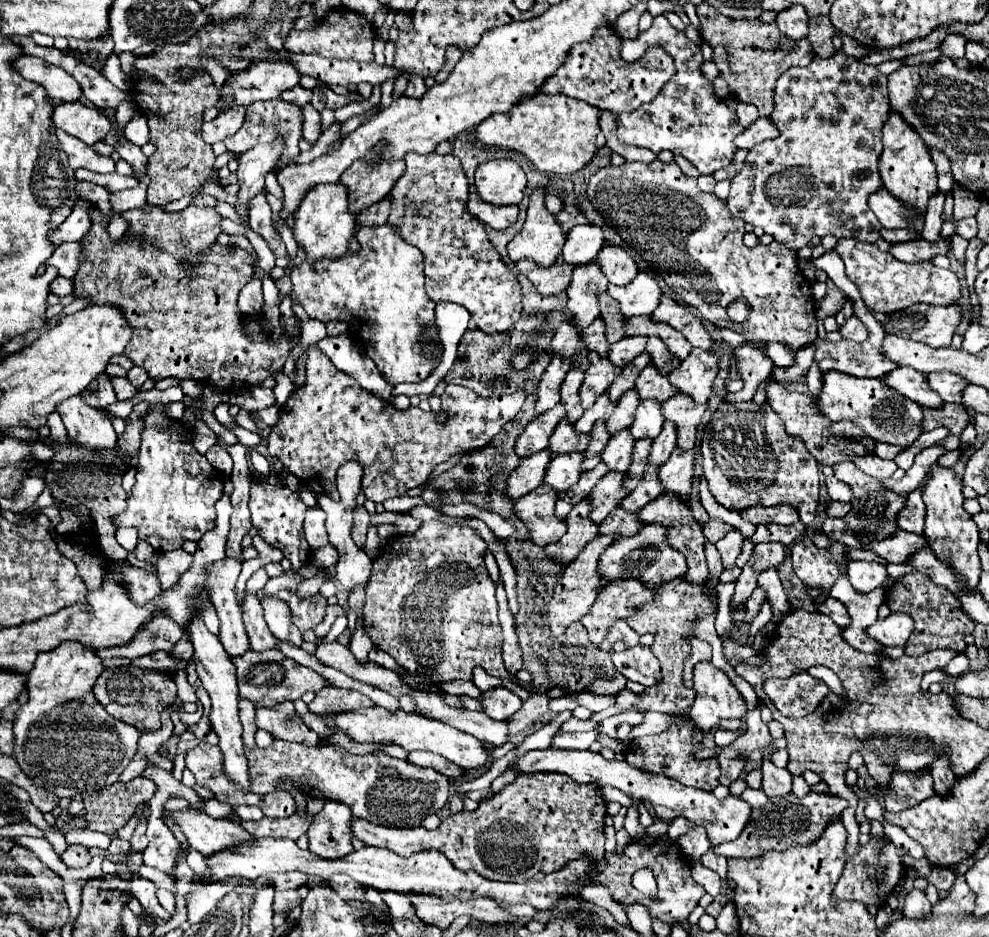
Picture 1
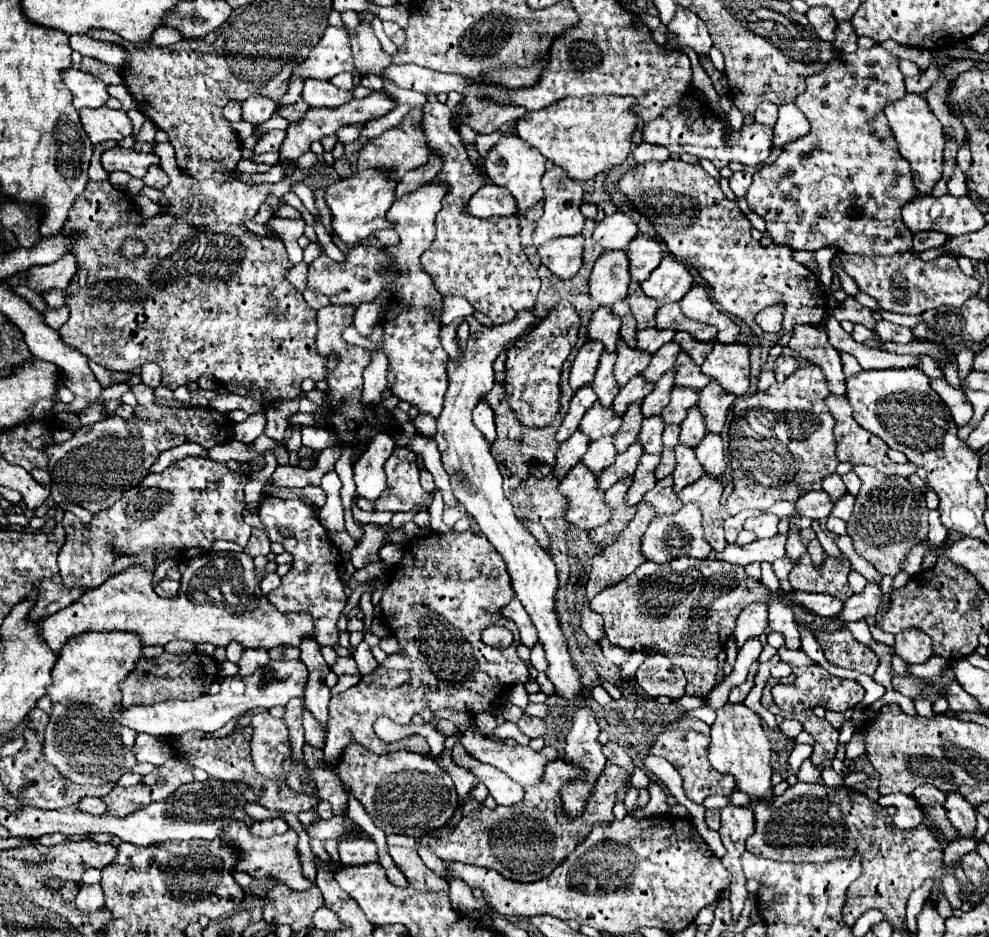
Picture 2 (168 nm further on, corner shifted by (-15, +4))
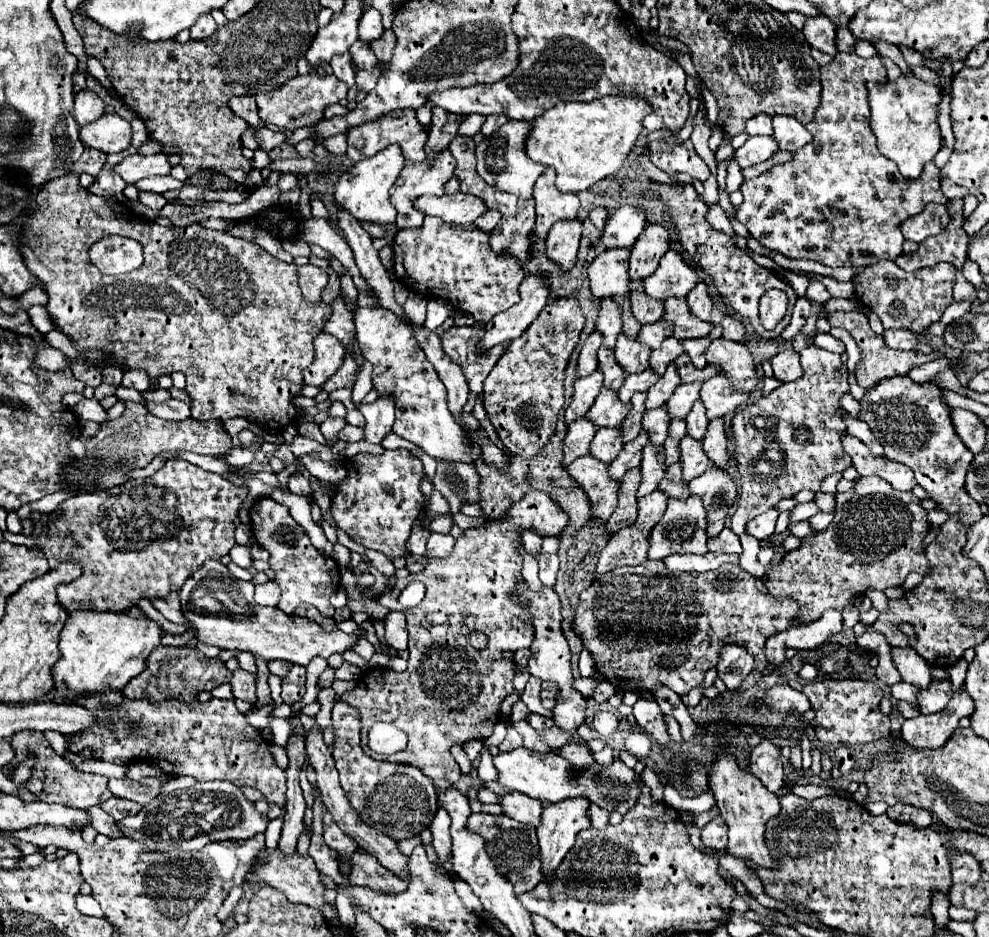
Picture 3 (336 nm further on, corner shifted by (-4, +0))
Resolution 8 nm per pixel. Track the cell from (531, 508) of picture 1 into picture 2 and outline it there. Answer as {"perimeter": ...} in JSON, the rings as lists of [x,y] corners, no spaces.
{"perimeter":[[[584,464],[570,468],[566,478],[558,484],[558,492],[568,498],[568,524],[592,530],[610,518],[610,506],[604,504],[604,494],[596,490],[596,474],[588,472]]]}

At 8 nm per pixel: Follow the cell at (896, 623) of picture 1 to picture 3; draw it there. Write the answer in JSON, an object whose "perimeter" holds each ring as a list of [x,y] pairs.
{"perimeter":[[[893,648],[893,662],[901,674],[901,678],[907,684],[913,684],[921,690],[929,688],[933,676],[931,676],[931,664],[923,660],[913,648]]]}

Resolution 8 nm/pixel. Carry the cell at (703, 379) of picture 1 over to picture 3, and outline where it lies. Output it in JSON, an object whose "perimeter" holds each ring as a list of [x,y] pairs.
{"perimeter":[[[717,338],[711,342],[705,356],[707,356],[707,362],[723,366],[725,376],[733,380],[735,390],[751,392],[759,384],[753,356],[745,344]]]}

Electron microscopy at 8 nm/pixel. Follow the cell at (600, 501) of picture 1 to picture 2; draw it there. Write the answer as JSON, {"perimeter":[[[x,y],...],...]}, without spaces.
{"perimeter":[[[644,454],[640,458],[640,464],[632,476],[632,484],[624,496],[628,506],[636,506],[642,500],[642,494],[648,492],[656,484],[654,468],[658,466],[658,462],[660,462],[660,456],[652,456],[652,454]]]}

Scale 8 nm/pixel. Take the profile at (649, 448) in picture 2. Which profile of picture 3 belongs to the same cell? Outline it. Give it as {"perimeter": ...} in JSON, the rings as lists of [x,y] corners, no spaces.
{"perimeter":[[[665,404],[661,408],[653,408],[653,410],[645,412],[643,430],[649,432],[653,444],[663,444],[665,442],[665,436],[667,436],[667,430],[669,430],[669,420],[671,418],[669,418],[669,412],[667,412]]]}

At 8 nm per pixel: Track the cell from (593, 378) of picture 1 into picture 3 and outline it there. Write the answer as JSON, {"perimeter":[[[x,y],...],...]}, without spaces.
{"perimeter":[[[619,334],[617,346],[615,346],[615,358],[627,376],[647,370],[649,354],[651,354],[651,348],[645,348],[645,344],[641,344],[639,340],[631,340],[625,334]]]}

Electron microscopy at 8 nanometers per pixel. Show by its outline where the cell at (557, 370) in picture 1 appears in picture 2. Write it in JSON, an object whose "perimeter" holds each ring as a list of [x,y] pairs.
{"perimeter":[[[584,342],[584,346],[578,350],[574,364],[570,368],[570,378],[568,378],[568,386],[572,392],[578,392],[582,386],[586,386],[596,372],[598,366],[598,358],[602,354],[602,344],[600,342]]]}

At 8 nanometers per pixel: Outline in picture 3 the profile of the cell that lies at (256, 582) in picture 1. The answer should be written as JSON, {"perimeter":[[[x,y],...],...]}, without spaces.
{"perimeter":[[[267,582],[267,584],[259,584],[255,588],[255,602],[261,606],[277,606],[281,596],[281,590],[275,582]]]}

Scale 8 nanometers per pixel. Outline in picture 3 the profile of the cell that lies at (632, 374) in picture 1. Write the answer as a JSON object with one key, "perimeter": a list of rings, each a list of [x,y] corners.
{"perimeter":[[[669,336],[669,338],[663,340],[663,344],[661,344],[657,350],[651,352],[649,364],[651,364],[651,368],[661,376],[661,374],[665,374],[667,366],[669,366],[677,356],[681,356],[683,352],[685,352],[685,350],[683,350],[683,346],[681,346],[681,340],[677,340],[675,336]]]}

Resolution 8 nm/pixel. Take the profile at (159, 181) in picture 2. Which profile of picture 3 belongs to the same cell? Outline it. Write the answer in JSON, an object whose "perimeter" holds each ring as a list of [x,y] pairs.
{"perimeter":[[[141,192],[139,200],[141,200],[141,204],[145,204],[147,208],[153,208],[153,210],[161,210],[167,204],[167,200],[163,196],[151,194],[151,192]]]}

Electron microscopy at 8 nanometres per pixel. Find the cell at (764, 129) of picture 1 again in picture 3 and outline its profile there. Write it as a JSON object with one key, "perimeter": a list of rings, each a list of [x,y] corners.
{"perimeter":[[[773,116],[773,128],[773,138],[777,140],[781,150],[803,148],[813,138],[811,132],[807,132],[807,128],[793,116]]]}

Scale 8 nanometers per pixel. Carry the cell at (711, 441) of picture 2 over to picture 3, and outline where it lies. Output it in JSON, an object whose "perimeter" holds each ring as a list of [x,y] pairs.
{"perimeter":[[[717,418],[707,428],[707,434],[703,438],[703,450],[715,466],[729,468],[731,454],[729,454],[727,446],[729,446],[729,440],[727,440],[727,434],[725,434],[725,420]]]}

